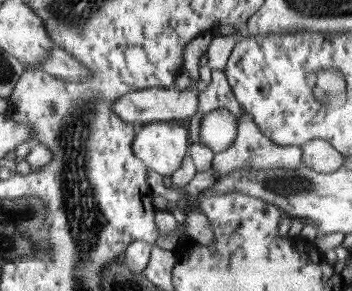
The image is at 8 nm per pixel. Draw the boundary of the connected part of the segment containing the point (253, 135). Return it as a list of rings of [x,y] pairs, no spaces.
[[[245,110],[237,118],[237,123],[237,136],[232,146],[214,155],[213,161],[211,162],[211,169],[214,171],[213,176],[216,180],[219,180],[223,176],[233,174],[235,170],[271,170],[279,168],[294,170],[304,167],[303,150],[301,150],[301,147],[273,143],[271,139],[267,139],[267,137],[261,134],[261,131],[255,125],[253,117],[245,112]]]

